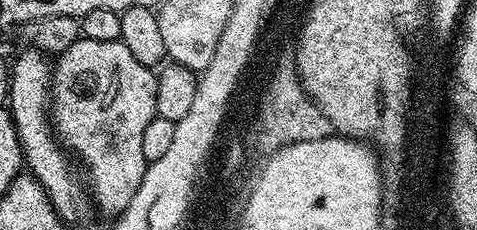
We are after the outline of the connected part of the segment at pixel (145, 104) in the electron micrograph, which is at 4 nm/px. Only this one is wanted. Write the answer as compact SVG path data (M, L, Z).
M80 36L79 41L69 47L69 51L58 54L51 75L49 120L58 140L76 158L79 156L83 160L87 168L90 200L94 208L96 205L101 212L121 214L125 207L129 207L129 199L137 195L137 187L141 187L141 179L149 164L141 151L141 138L145 136L145 127L149 127L157 115L156 107L157 76L152 66L137 63L136 57L129 52L129 47L125 47L123 41L101 43L97 39Z

